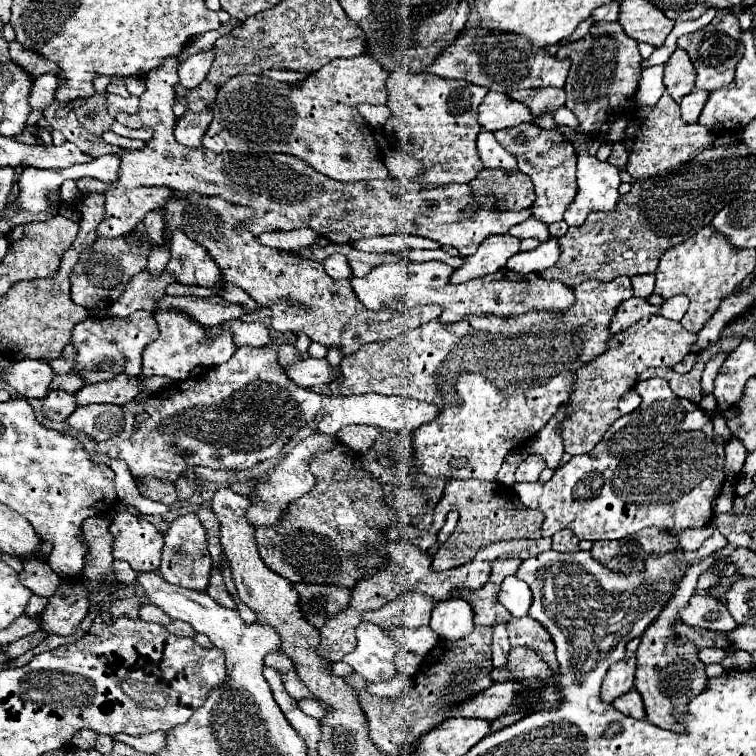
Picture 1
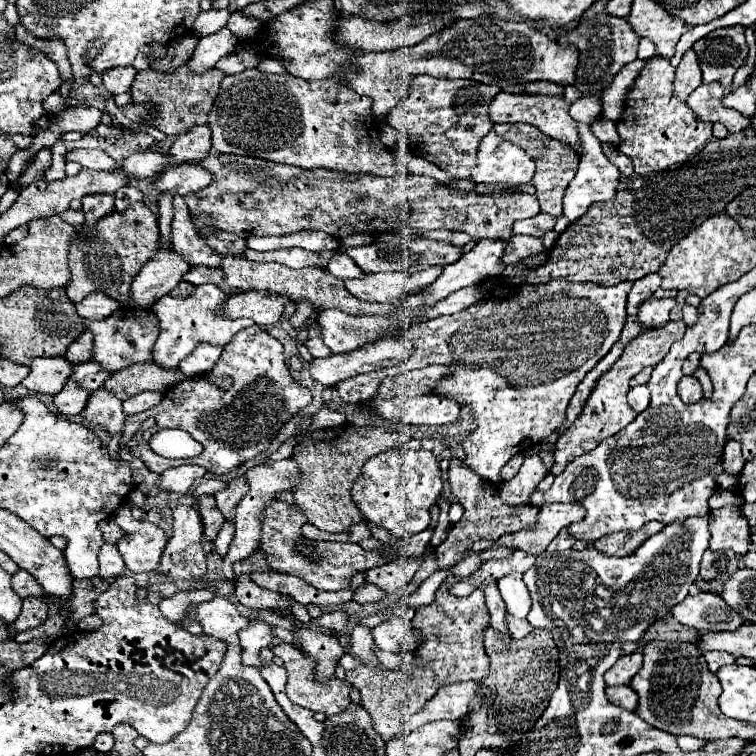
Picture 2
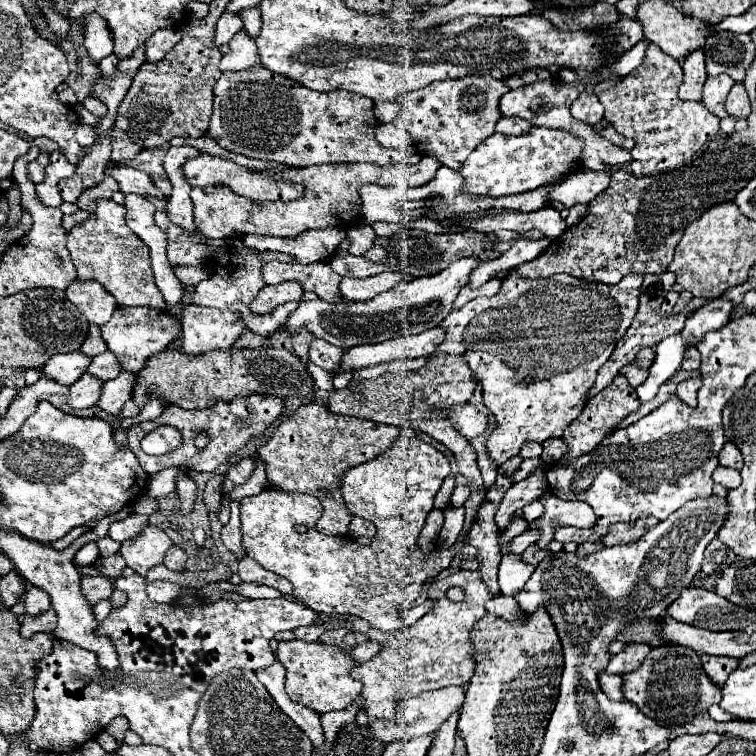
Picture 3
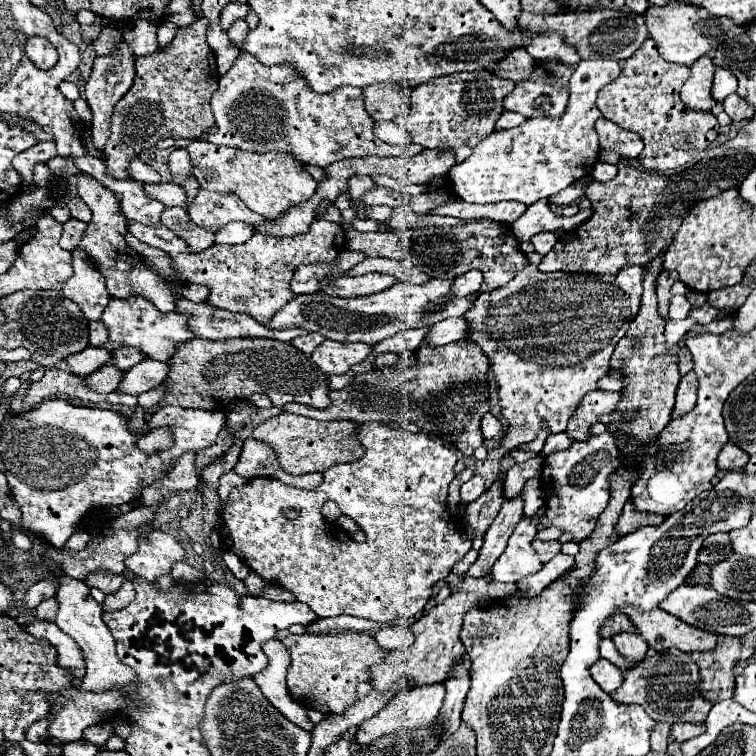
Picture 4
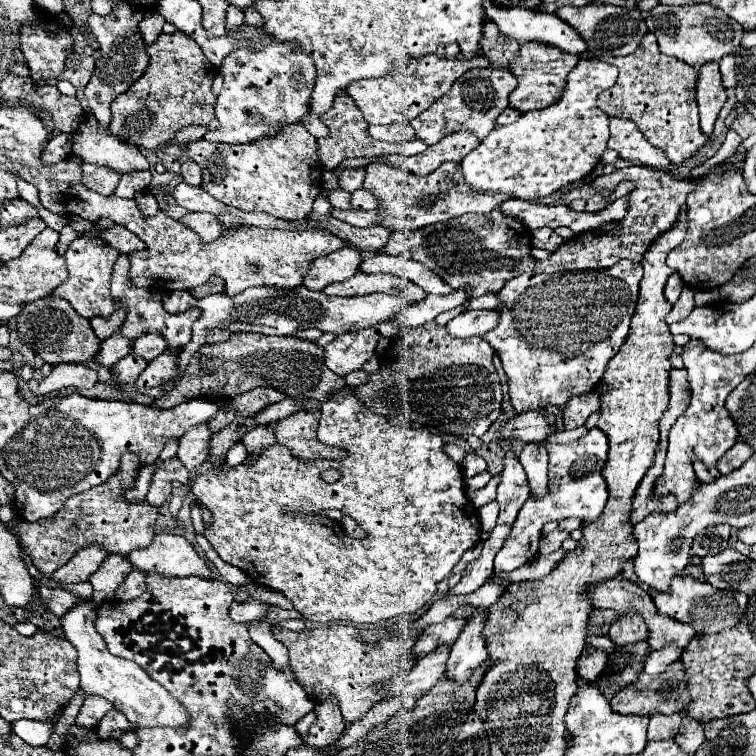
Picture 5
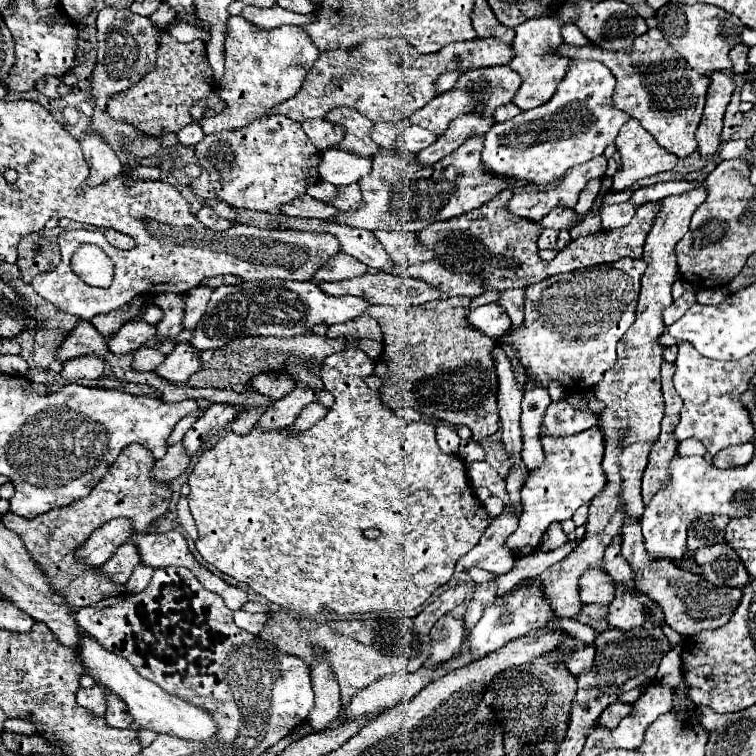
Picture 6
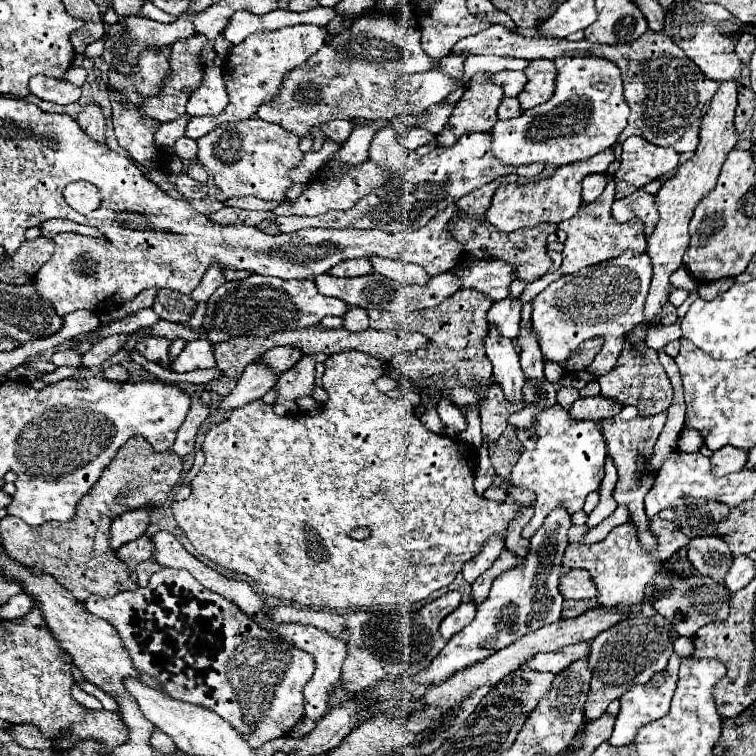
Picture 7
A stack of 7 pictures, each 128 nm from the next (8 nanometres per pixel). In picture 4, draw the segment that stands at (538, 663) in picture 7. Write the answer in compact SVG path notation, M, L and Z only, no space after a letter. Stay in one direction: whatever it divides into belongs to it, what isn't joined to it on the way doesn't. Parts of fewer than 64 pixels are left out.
M600 658L596 664L592 664L590 676L608 694L612 694L622 684L622 672L620 672L620 668L616 668L612 662L608 662L604 658Z

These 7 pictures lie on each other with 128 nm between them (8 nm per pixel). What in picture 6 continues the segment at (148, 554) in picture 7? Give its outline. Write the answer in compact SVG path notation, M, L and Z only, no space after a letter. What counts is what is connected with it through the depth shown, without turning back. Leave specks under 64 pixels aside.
M126 542L114 552L114 556L102 566L102 570L116 584L126 584L130 574L132 574L132 570L138 564L140 564L140 554L136 554L136 544Z

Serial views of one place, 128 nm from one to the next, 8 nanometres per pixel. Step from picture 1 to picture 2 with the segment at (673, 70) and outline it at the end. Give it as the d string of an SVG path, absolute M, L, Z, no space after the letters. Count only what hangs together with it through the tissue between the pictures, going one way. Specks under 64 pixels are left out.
M690 48L684 56L680 66L676 68L676 80L674 80L674 96L680 100L686 100L698 86L702 84L702 70L698 66L696 52Z

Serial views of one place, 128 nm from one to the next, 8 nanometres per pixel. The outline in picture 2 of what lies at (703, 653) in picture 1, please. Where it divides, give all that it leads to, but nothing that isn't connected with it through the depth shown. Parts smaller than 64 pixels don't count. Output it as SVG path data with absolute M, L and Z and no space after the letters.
M704 652L704 660L708 664L708 670L712 670L714 674L726 666L726 664L734 664L736 658L732 654L726 654L726 652Z

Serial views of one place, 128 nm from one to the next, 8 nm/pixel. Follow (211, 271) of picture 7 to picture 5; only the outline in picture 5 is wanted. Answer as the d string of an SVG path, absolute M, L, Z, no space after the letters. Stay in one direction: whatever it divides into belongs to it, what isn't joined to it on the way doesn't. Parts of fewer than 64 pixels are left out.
M120 254L120 258L114 262L112 266L112 284L110 284L110 290L112 290L112 296L118 304L118 308L128 308L128 316L124 320L124 324L120 326L120 334L124 334L126 338L138 338L142 334L148 334L148 332L156 332L156 334L162 334L168 342L168 350L172 352L180 352L188 340L190 340L190 334L192 334L192 324L200 318L200 308L196 306L190 306L188 310L180 312L180 314L168 314L164 312L162 308L162 298L158 294L158 290L150 290L150 288L136 288L136 286L130 286L128 284L128 268L130 268L130 262L128 262L128 256L126 254Z

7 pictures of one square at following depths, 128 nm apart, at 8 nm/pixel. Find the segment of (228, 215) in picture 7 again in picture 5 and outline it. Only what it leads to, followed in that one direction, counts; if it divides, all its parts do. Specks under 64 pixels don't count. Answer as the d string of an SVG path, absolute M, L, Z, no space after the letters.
M190 212L180 222L184 222L188 228L196 230L204 242L212 242L224 232L224 224L220 224L218 218L214 218L212 214L206 214L206 212L194 212L194 214Z

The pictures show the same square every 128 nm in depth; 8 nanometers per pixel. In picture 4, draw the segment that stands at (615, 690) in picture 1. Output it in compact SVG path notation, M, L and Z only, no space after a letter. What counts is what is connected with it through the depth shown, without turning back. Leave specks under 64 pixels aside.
M620 632L616 636L612 636L612 642L616 644L618 652L622 656L626 656L628 660L634 660L634 662L640 662L646 658L646 652L648 652L648 644L646 640L636 634L636 632Z

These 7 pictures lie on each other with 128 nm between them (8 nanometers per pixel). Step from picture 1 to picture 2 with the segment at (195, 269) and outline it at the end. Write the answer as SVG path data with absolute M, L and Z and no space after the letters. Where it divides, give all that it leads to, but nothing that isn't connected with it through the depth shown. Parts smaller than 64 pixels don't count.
M174 196L174 218L172 218L172 248L186 256L192 266L220 266L220 254L210 248L196 232L192 216L182 196Z

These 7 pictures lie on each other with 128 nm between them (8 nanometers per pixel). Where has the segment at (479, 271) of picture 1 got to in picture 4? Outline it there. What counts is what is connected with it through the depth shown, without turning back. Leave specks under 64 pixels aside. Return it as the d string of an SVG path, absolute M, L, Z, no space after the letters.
M430 280L424 286L412 286L404 282L396 282L392 288L362 296L362 298L332 298L324 292L316 294L300 294L294 296L264 328L268 330L286 330L286 328L304 328L310 332L318 332L330 340L338 342L366 342L378 344L388 336L394 336L400 330L408 328L426 328L450 316L462 316L470 302L466 298L456 298L450 294L452 280Z

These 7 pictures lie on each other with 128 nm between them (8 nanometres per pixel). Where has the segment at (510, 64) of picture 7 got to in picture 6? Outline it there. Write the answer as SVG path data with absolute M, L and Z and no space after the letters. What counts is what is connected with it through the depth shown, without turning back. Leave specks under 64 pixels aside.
M454 70L454 72L444 72L444 74L440 74L440 76L436 78L436 92L438 92L438 94L450 92L450 90L456 86L458 78L460 78L464 72L466 72L466 70Z

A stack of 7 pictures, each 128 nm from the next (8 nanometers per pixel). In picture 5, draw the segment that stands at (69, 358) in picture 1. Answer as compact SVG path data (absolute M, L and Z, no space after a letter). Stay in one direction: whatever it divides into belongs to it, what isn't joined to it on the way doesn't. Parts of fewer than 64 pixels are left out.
M118 308L114 314L110 314L106 318L92 318L90 320L90 324L100 340L106 340L108 336L116 334L122 322L124 322L124 308Z

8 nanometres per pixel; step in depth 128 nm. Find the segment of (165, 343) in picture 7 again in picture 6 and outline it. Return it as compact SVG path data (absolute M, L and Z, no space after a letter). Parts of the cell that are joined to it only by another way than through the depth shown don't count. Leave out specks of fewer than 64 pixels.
M144 346L144 348L140 348L140 350L134 352L134 362L132 362L132 366L134 366L134 370L138 370L138 372L148 372L148 370L158 368L158 366L164 362L164 358L166 358L166 356L164 356L160 350Z

